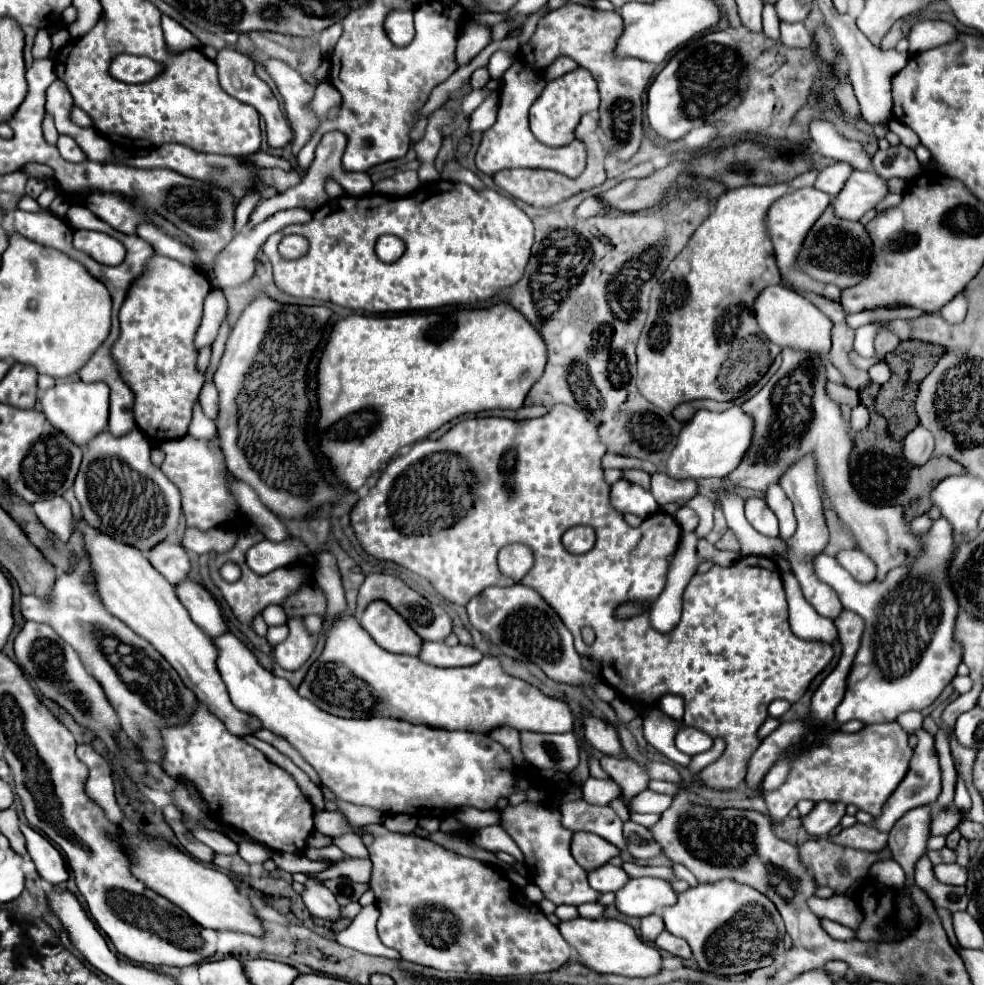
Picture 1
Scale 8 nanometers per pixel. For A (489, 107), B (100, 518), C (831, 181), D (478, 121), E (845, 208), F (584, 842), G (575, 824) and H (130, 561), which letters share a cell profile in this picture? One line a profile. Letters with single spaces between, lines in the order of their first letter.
A D
B
C
E
F
G
H

